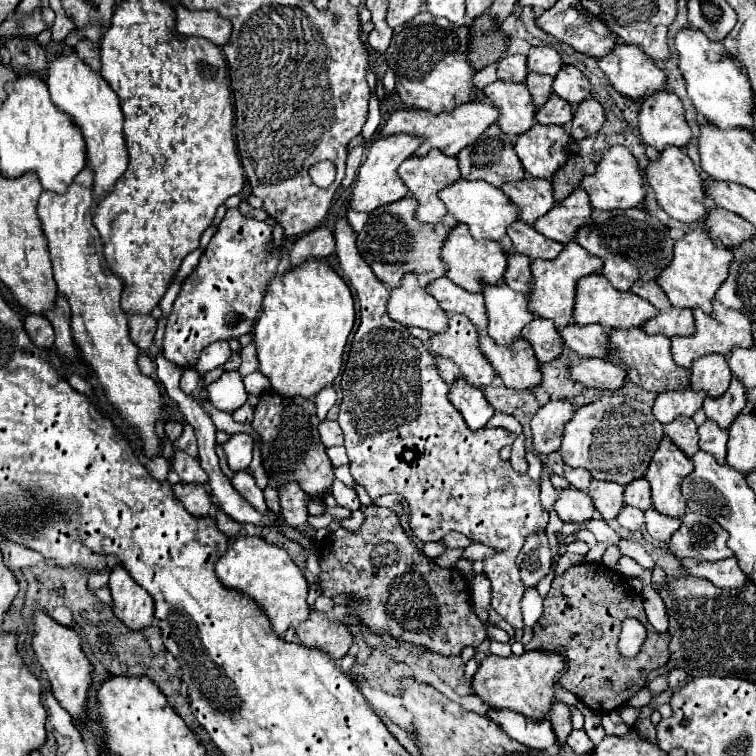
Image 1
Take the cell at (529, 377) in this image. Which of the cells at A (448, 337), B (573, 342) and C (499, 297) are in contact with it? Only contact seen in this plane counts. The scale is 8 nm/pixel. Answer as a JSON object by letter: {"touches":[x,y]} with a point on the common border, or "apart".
{"A":{"touches":[485,356]},"B":"apart","C":{"touches":[498,343]}}

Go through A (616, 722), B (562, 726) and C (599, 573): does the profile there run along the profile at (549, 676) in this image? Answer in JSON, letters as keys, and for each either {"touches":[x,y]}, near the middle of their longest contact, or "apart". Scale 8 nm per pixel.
{"A":"apart","B":{"touches":[550,708]},"C":{"touches":[555,653]}}

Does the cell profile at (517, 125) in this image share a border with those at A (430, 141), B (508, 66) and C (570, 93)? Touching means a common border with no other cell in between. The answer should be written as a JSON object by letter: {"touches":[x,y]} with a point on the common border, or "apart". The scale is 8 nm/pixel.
{"A":{"touches":[497,111]},"B":{"touches":[511,81]},"C":"apart"}

